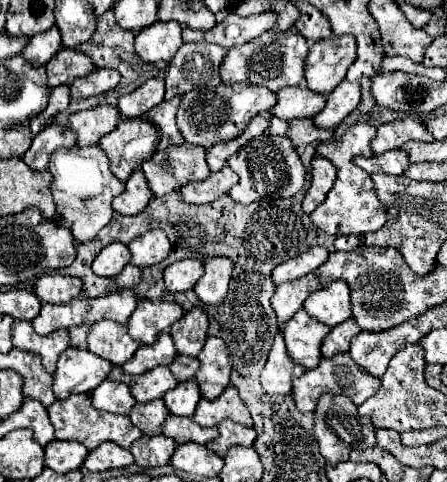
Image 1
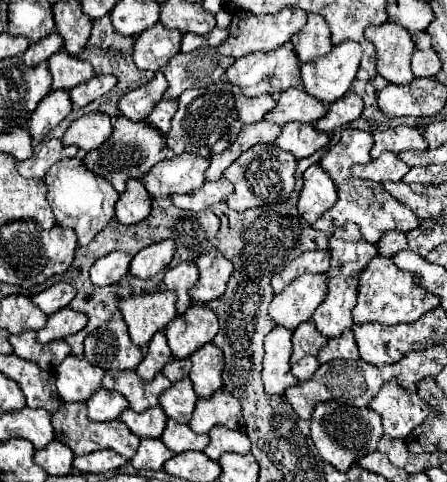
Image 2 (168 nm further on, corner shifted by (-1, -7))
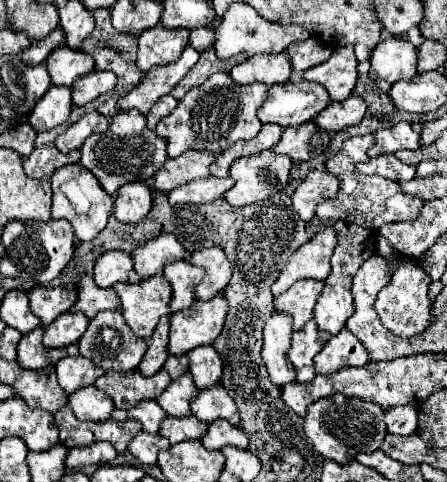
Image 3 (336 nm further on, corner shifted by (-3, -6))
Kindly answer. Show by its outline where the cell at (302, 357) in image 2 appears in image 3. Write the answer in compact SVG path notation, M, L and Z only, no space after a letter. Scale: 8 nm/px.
M314 320L306 322L306 326L292 334L290 346L290 360L296 370L296 382L312 382L316 372L312 366L312 358L322 350L326 340L330 338L328 332L322 332Z

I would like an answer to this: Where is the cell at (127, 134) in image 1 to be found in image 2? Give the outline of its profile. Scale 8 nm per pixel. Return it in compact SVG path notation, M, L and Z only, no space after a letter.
M120 115L114 123L114 131L112 131L110 139L106 139L106 143L102 143L102 147L86 153L84 163L90 171L108 179L114 185L114 189L118 193L122 193L126 189L128 179L142 179L156 163L164 161L166 155L168 155L168 145L166 145L164 135L160 135L146 121L134 123Z

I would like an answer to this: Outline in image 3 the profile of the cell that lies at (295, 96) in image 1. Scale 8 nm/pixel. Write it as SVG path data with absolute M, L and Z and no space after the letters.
M284 82L268 90L264 104L258 110L262 124L274 122L280 126L302 126L330 104L330 96L318 82Z

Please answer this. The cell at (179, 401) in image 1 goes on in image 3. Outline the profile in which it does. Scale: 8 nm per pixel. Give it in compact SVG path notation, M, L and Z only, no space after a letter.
M186 372L180 378L172 380L170 386L156 398L156 402L160 404L160 408L168 414L168 416L188 416L190 414L190 398L198 394L198 388L194 386L192 374Z

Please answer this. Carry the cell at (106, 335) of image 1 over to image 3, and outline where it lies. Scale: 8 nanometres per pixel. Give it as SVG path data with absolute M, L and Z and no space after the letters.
M104 310L100 314L96 314L90 324L88 324L88 330L84 332L84 336L80 338L78 342L78 348L80 348L80 354L84 358L90 358L92 362L96 362L96 366L100 366L102 370L132 370L140 364L142 356L146 354L146 340L136 336L120 310Z

